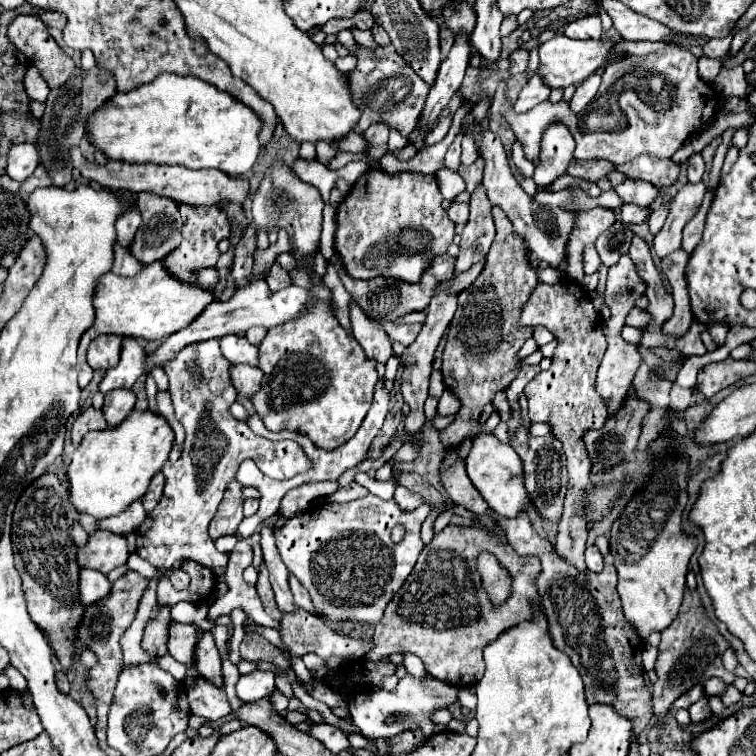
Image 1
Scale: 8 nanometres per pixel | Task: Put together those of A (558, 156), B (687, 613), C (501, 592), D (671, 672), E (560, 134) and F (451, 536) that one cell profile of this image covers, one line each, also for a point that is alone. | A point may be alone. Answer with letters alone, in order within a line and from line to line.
A E
B D
C
F

